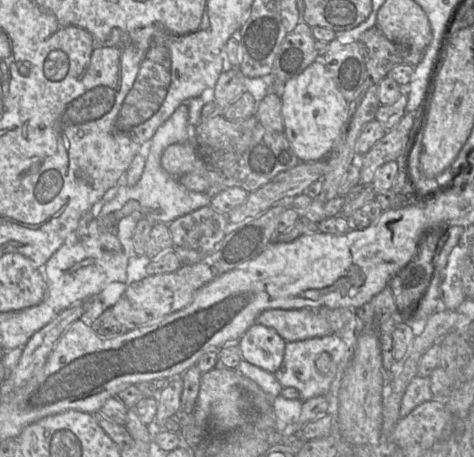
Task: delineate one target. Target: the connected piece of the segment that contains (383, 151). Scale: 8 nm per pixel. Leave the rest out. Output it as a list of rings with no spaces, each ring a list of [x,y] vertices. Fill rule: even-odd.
[[[405,113],[400,122],[385,136],[376,142],[373,147],[362,155],[360,182],[371,185],[375,172],[383,164],[396,161],[407,144],[409,133],[415,123],[414,113]]]

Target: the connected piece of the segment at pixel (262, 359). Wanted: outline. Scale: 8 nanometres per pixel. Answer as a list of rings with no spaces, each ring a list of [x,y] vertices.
[[[255,322],[238,340],[243,360],[267,372],[276,372],[282,364],[286,341],[273,329]]]

